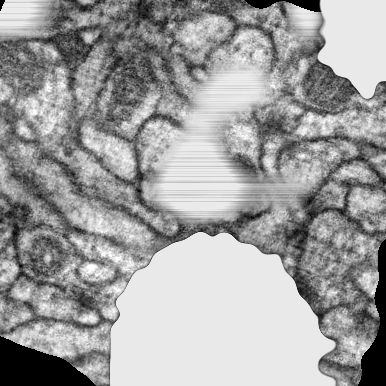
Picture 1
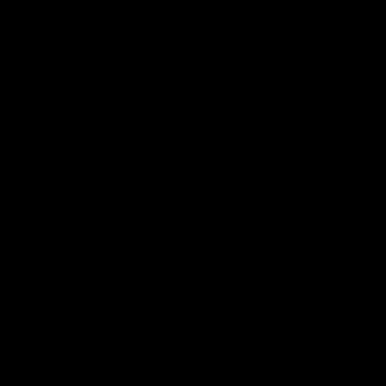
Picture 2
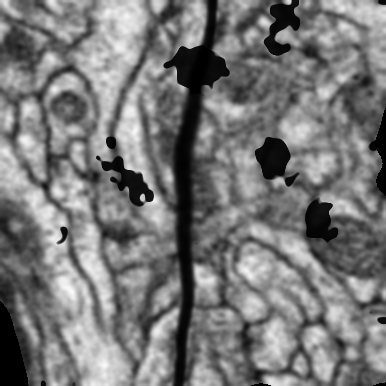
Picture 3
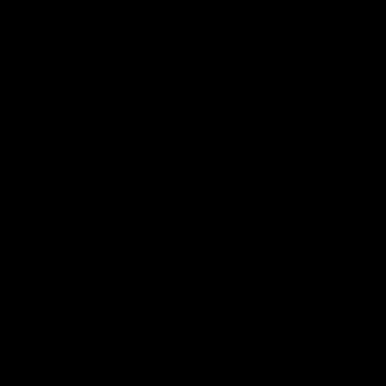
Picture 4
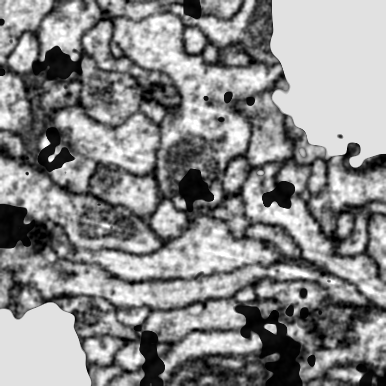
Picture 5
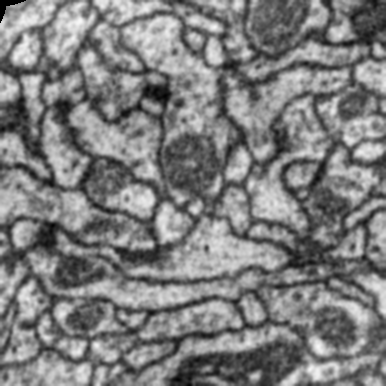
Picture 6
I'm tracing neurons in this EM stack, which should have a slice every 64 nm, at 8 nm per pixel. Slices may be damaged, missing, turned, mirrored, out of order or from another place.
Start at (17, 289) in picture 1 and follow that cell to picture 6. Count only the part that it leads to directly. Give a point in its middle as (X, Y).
(105, 349)

